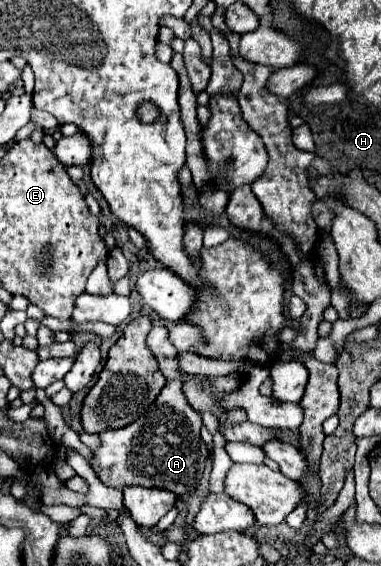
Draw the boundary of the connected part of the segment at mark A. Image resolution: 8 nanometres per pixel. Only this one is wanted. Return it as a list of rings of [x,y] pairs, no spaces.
[[[168,381],[156,403],[142,417],[122,429],[100,433],[102,447],[94,451],[92,469],[102,483],[116,489],[122,489],[122,485],[160,487],[176,495],[194,491],[194,485],[204,473],[208,449],[200,437],[202,417],[186,401],[180,387],[180,381]]]

